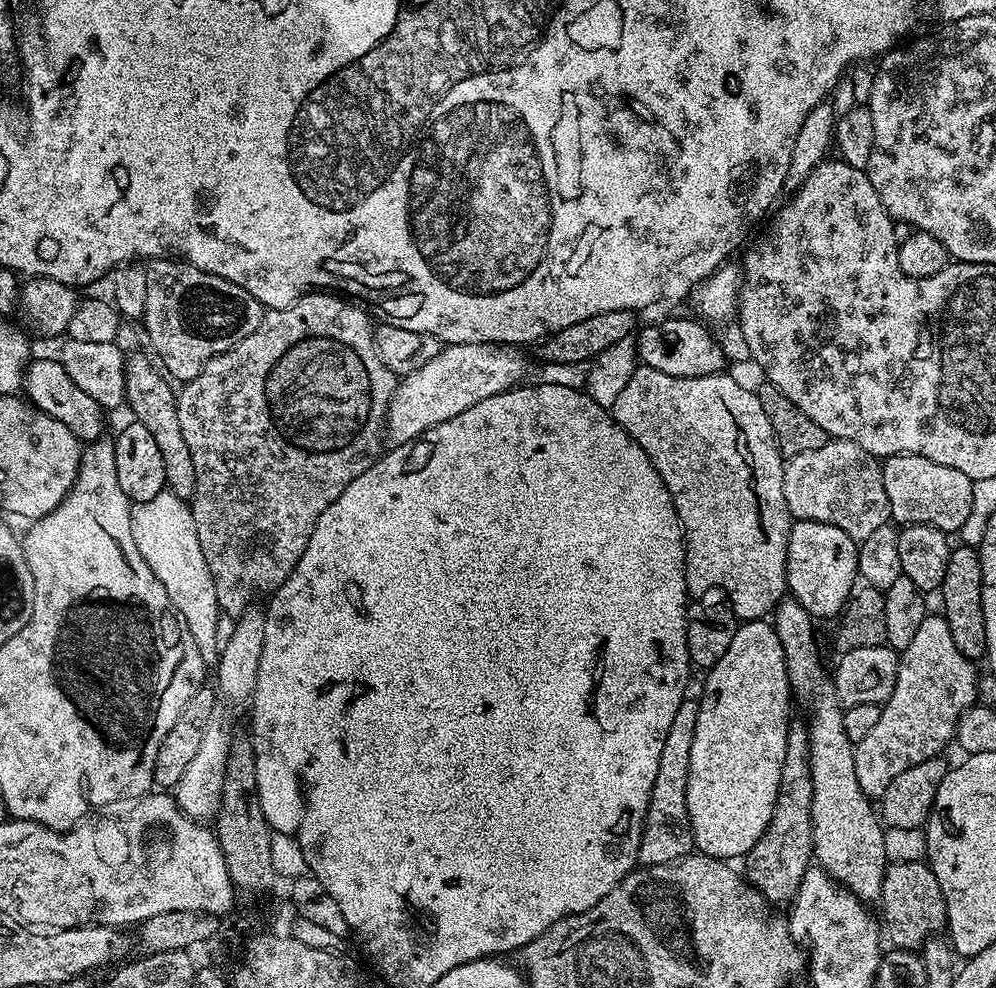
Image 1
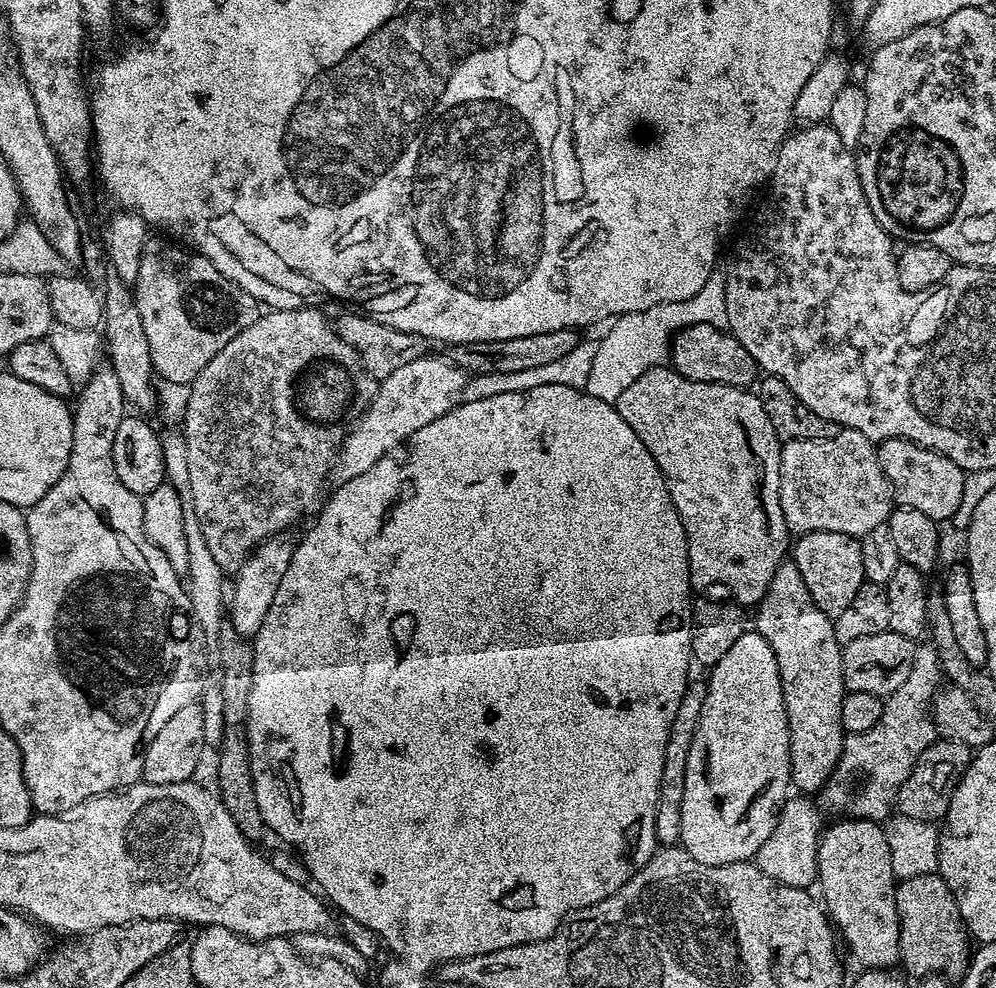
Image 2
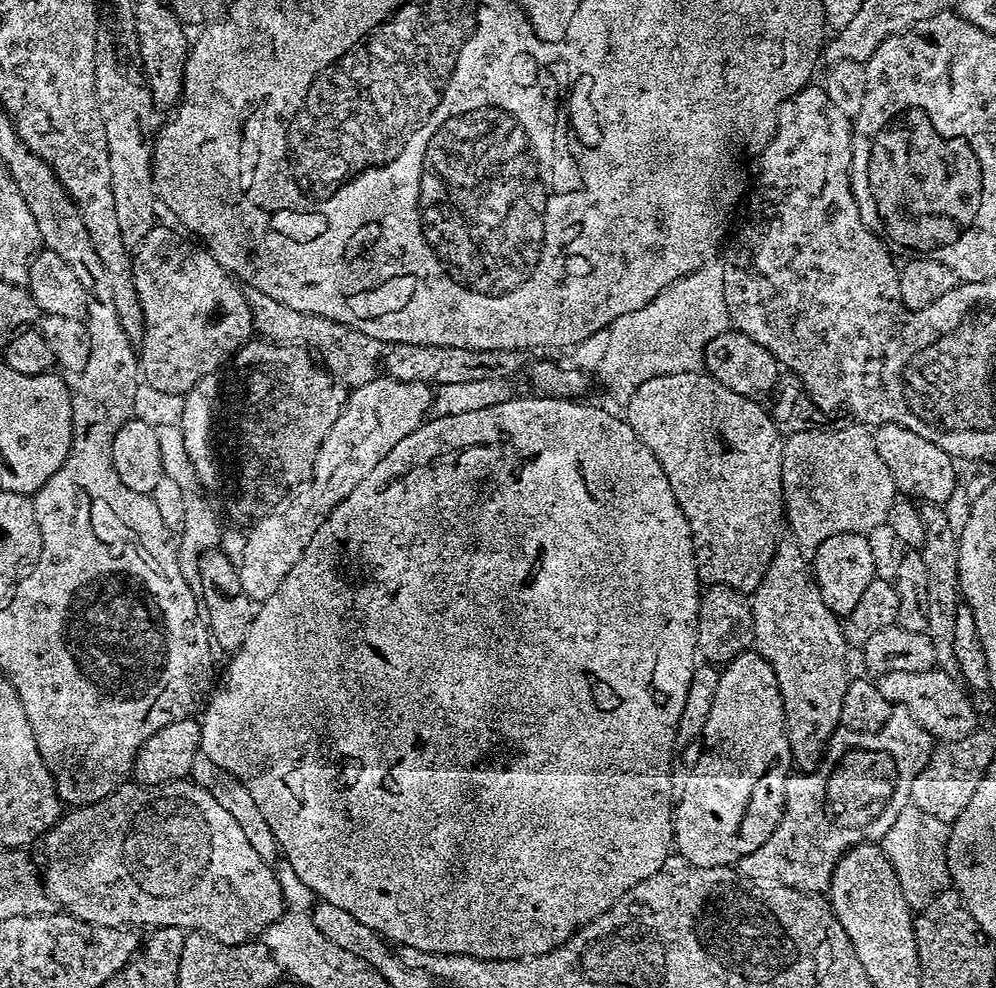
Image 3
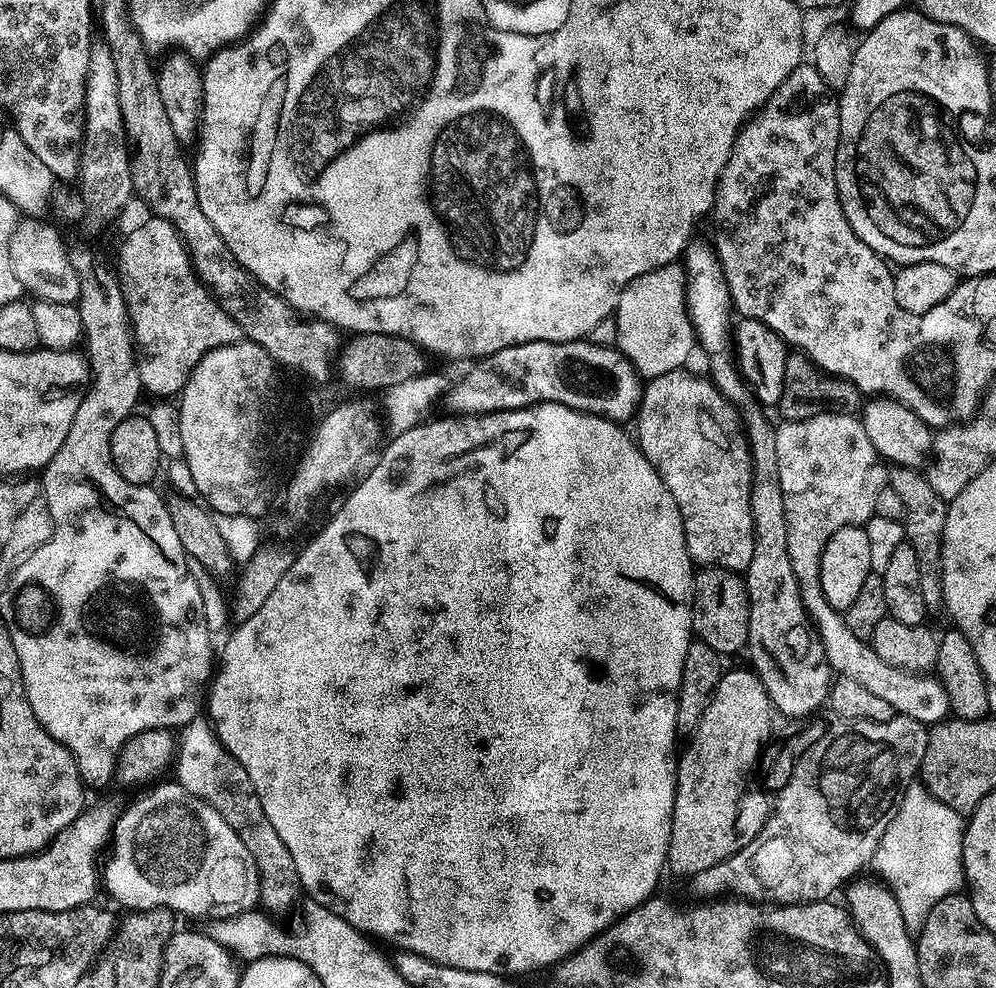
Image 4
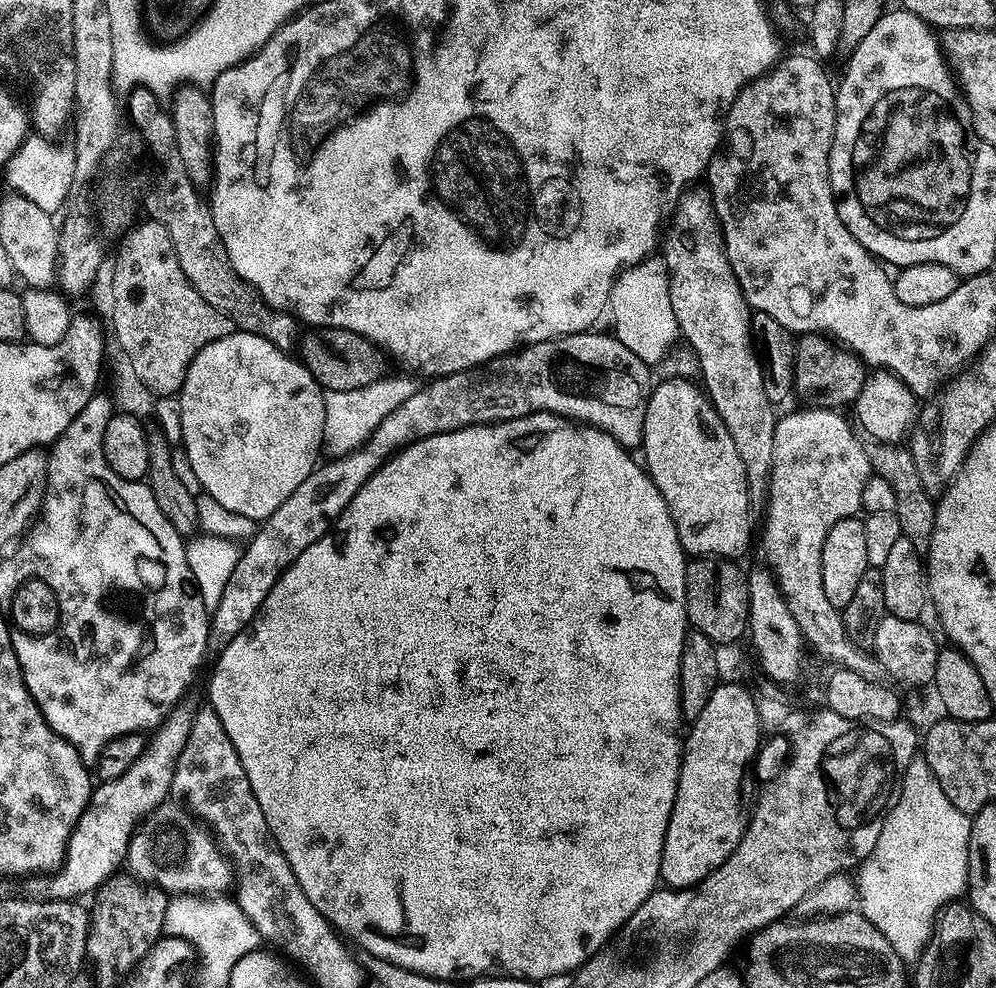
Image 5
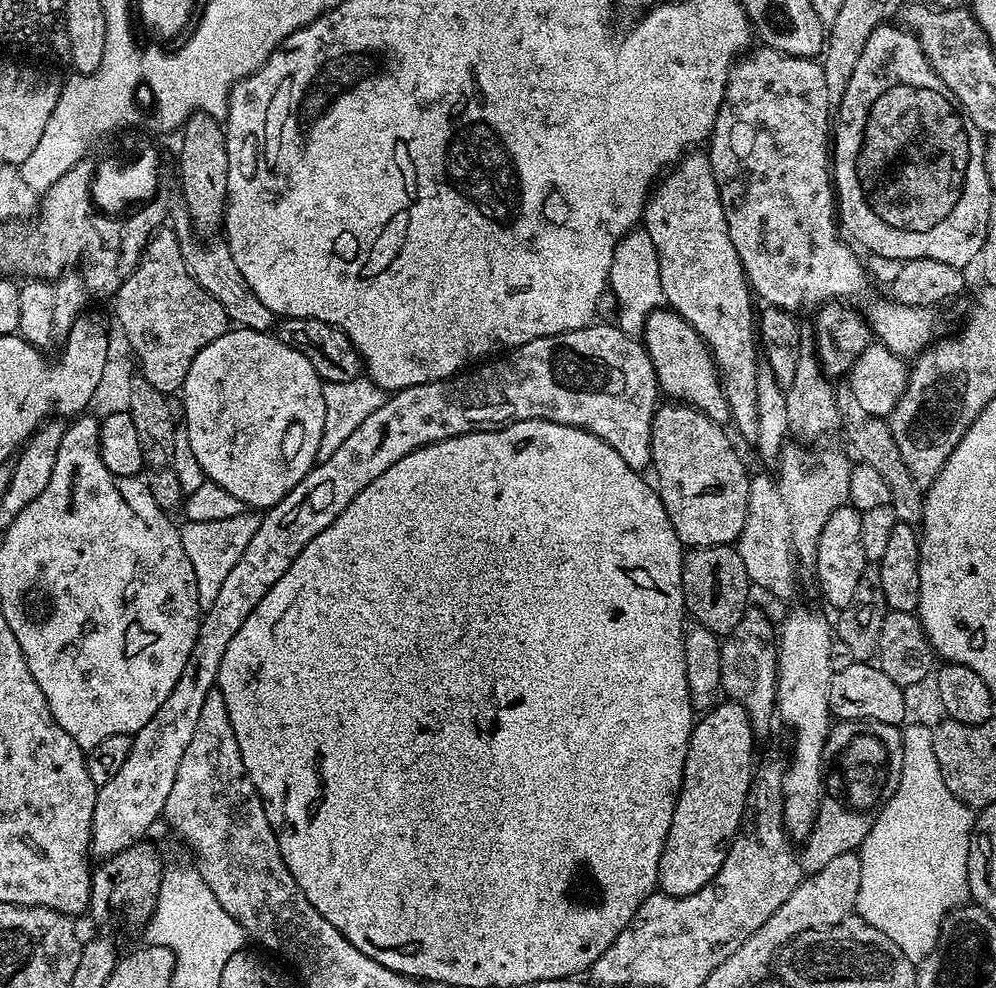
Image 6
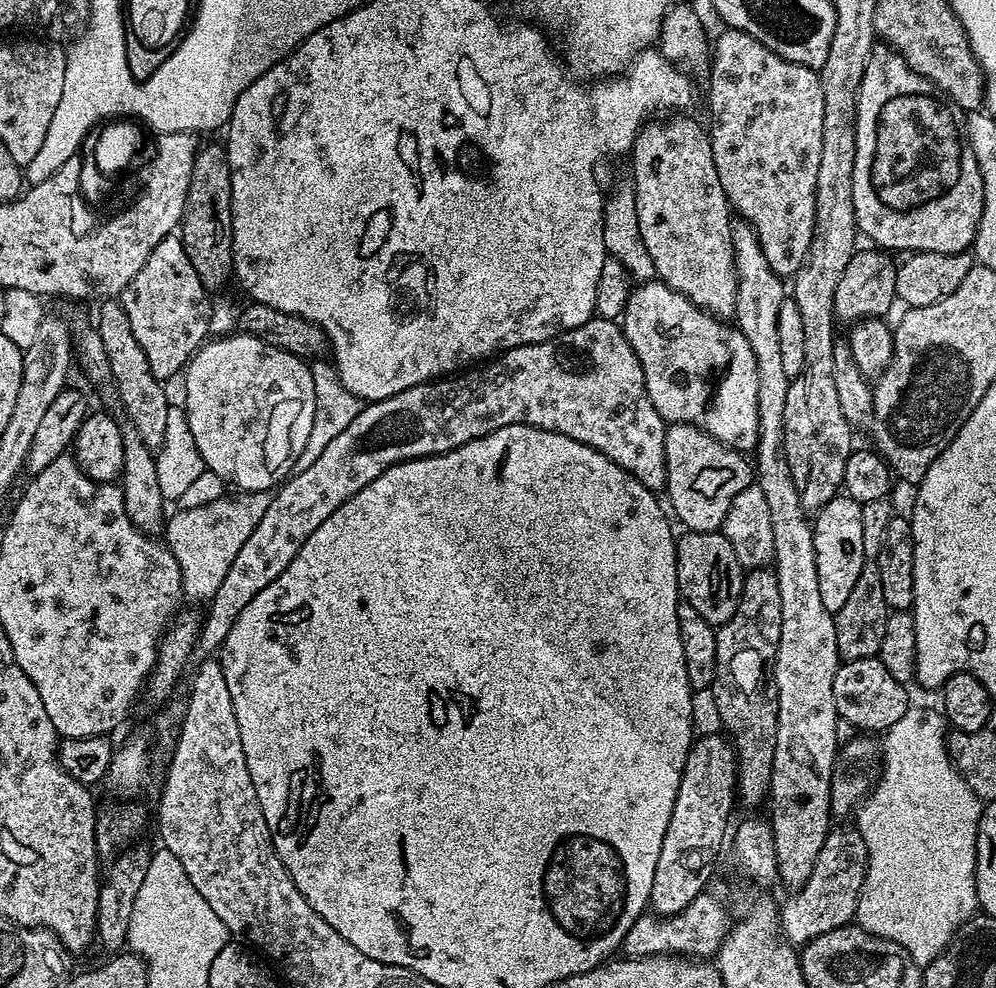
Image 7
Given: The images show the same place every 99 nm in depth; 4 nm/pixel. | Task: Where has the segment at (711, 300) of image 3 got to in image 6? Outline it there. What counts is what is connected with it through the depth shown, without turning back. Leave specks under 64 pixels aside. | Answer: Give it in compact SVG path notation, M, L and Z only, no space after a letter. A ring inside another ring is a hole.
M642 228L633 229L617 241L609 272L609 289L618 302L617 325L626 333L641 333L646 317L664 300L657 254Z

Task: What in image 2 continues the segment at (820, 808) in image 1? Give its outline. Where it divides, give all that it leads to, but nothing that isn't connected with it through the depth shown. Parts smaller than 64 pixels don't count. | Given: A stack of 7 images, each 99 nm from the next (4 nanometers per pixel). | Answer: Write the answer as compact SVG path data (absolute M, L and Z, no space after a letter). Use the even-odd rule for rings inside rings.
M785 562L774 570L766 594L755 605L755 631L770 642L774 658L778 658L778 674L782 678L786 718L790 730L791 787L800 794L819 793L836 768L844 749L846 735L842 726L844 671L842 645L836 641L836 626L810 598L798 566ZM840 818L837 824L829 823L825 827L820 837L820 848L816 851L816 871L818 873L818 888L824 891L822 895L822 903L835 927L838 929L839 935L848 943L848 948L852 951L852 956L858 963L864 964L865 969L883 968L891 969L893 966L900 964L900 927L898 926L898 910L896 909L896 885L898 878L892 869L890 862L890 846L886 842L886 834L884 828L875 820L854 820L851 818Z

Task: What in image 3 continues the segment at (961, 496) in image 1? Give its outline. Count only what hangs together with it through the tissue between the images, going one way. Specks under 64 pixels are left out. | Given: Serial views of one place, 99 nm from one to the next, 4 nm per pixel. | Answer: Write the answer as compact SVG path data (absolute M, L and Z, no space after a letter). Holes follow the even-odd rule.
M881 424L872 432L872 441L886 462L886 470L896 483L897 493L916 502L947 505L947 500L956 492L957 461L946 450L934 446L934 442L926 442L922 434L914 434L914 430L906 430L897 424Z

